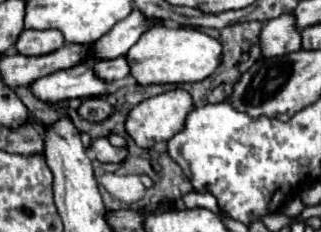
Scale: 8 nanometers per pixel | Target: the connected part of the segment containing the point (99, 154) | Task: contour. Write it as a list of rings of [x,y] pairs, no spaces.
[[[96,138],[92,140],[92,146],[90,146],[90,152],[96,160],[100,162],[122,162],[128,154],[126,148],[116,148],[108,142],[108,138]]]

